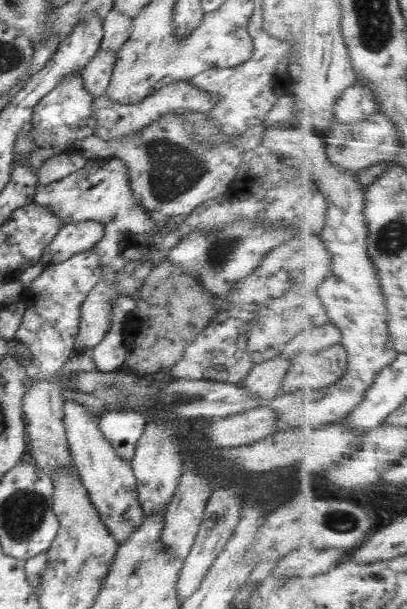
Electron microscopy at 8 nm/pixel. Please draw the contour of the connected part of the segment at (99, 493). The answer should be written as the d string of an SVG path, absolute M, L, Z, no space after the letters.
M73 398L64 401L63 426L71 460L92 505L118 544L125 542L141 526L145 517L137 501L137 480L133 469L115 454L97 428L96 418L83 403L77 403Z

